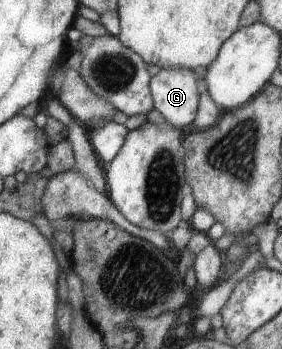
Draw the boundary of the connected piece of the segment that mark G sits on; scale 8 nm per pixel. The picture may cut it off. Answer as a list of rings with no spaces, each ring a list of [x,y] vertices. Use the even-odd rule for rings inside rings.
[[[162,69],[151,78],[149,85],[153,96],[153,107],[164,116],[168,123],[178,129],[188,129],[196,118],[199,105],[196,79],[199,76],[199,72],[190,69]]]

